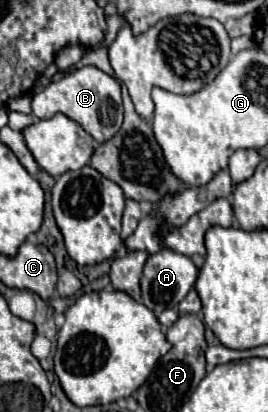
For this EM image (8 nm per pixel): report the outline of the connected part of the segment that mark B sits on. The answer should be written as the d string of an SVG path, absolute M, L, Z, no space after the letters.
M80 67L64 75L62 79L46 85L44 91L36 93L32 97L32 111L38 119L50 119L56 113L64 113L66 117L78 121L84 127L84 131L90 133L98 143L102 143L104 139L108 141L110 137L114 137L114 133L118 133L118 129L122 127L124 109L120 83L116 81L116 77L106 75L98 67Z

